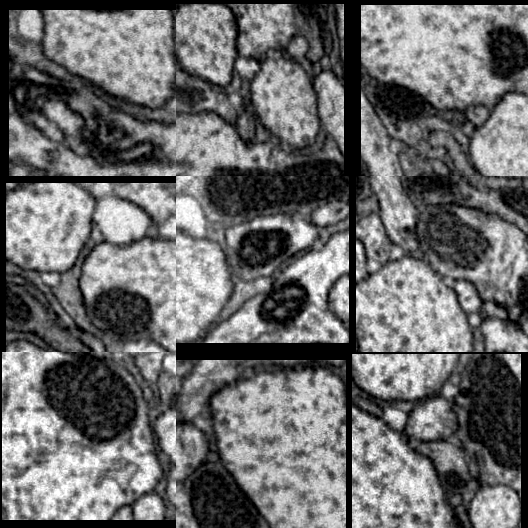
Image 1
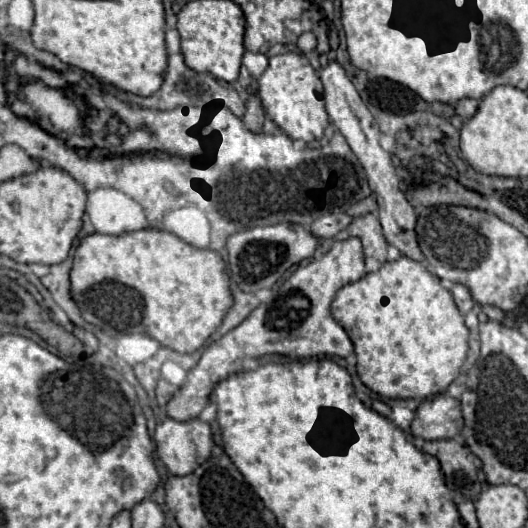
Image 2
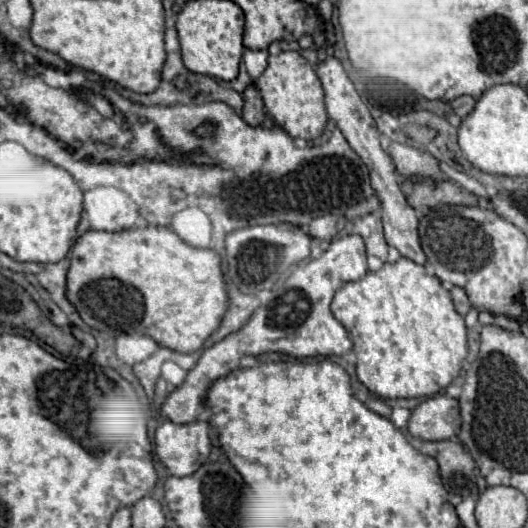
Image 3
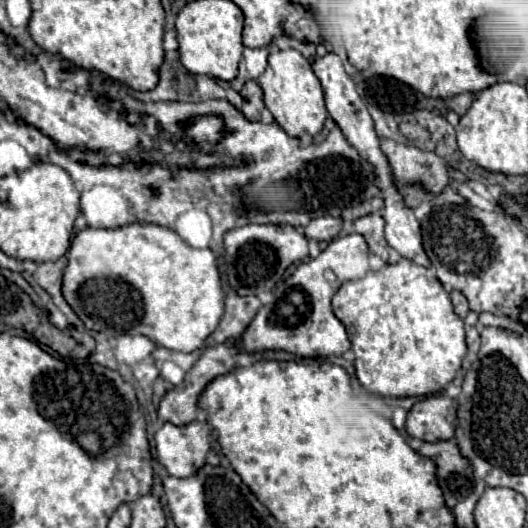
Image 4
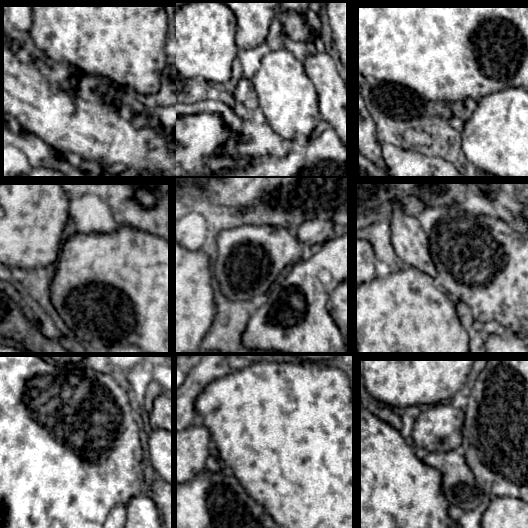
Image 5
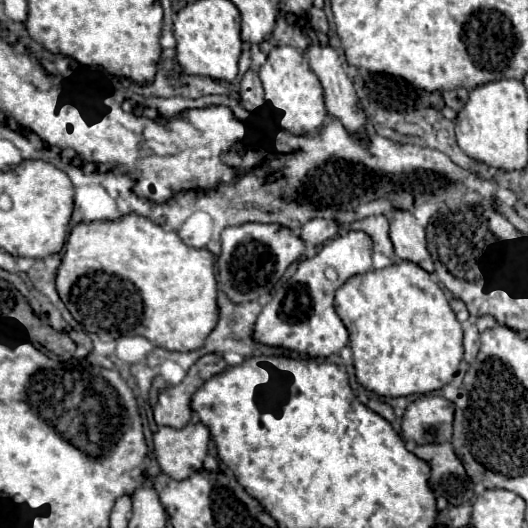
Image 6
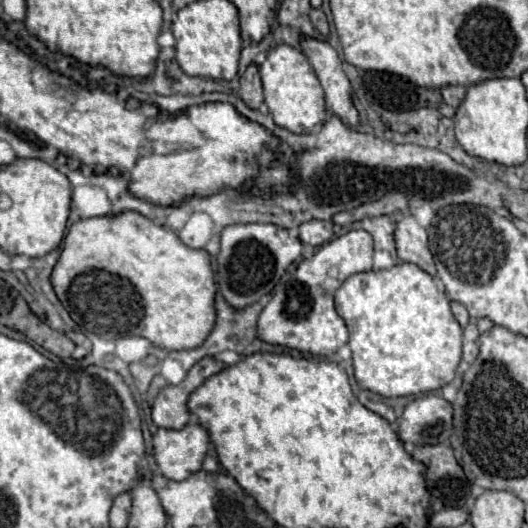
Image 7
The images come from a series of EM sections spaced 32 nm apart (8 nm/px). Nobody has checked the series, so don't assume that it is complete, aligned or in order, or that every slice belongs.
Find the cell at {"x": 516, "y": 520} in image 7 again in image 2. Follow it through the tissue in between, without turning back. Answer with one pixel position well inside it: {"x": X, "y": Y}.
{"x": 502, "y": 511}

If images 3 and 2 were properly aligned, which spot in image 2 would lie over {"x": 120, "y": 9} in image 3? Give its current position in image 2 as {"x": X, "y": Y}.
{"x": 120, "y": 9}

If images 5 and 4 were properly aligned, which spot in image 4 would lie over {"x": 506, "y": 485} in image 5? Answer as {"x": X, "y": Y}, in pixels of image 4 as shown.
{"x": 497, "y": 476}

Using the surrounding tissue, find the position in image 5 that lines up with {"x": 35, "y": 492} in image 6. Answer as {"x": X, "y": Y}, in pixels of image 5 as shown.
{"x": 29, "y": 496}

